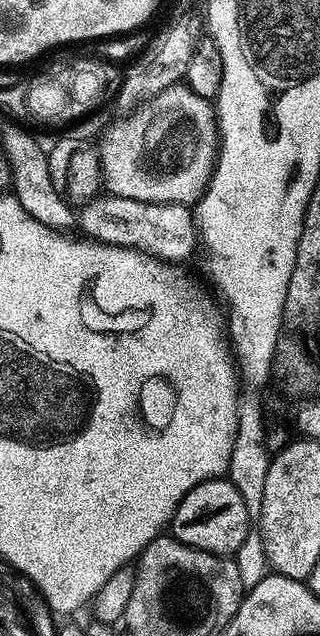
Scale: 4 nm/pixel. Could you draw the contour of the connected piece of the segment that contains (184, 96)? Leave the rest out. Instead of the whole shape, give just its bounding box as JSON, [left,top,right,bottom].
[99,82,219,204]

